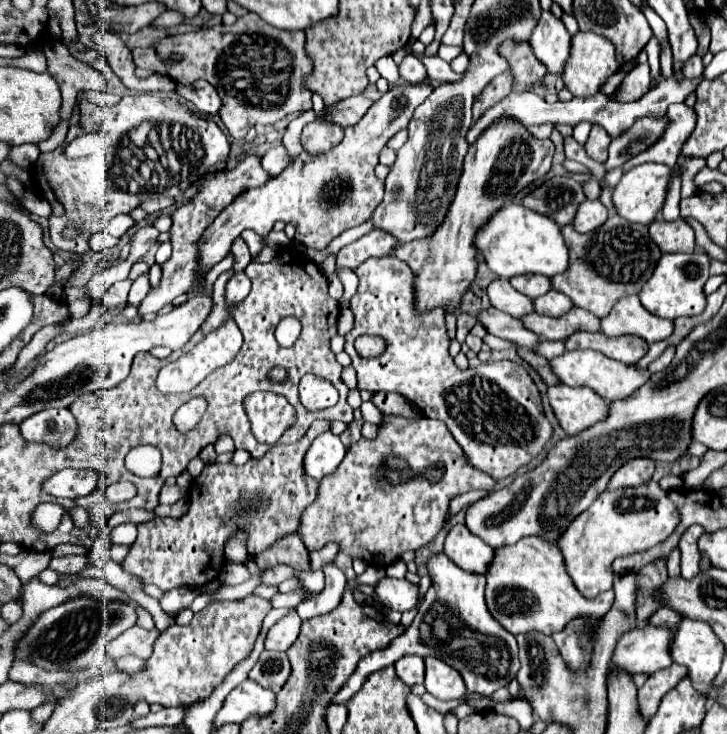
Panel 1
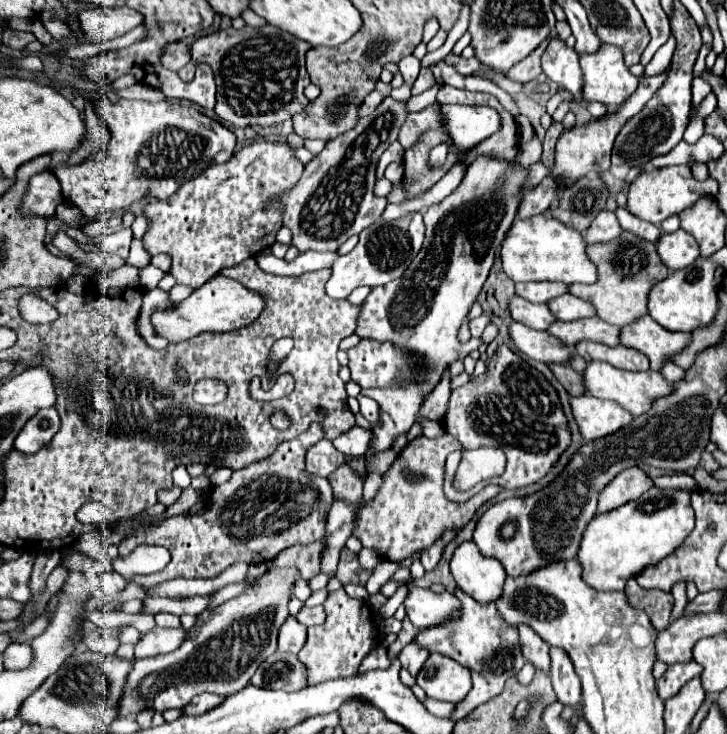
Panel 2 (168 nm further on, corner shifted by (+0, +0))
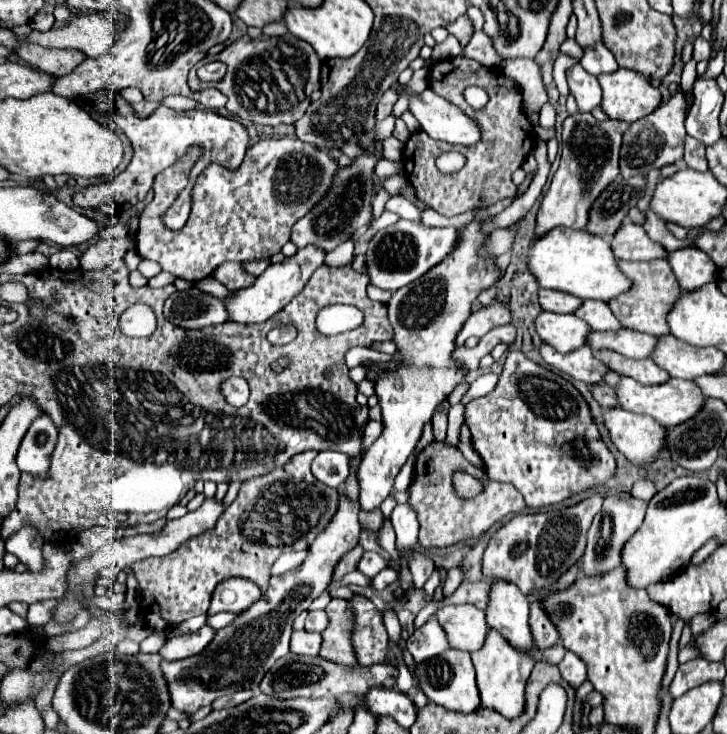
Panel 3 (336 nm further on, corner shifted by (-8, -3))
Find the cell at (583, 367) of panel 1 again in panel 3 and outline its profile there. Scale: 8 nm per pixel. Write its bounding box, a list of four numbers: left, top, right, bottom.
[616,376,706,428]

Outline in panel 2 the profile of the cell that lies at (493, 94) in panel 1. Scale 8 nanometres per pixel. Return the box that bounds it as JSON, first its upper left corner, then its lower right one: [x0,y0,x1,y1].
[506,39,548,85]

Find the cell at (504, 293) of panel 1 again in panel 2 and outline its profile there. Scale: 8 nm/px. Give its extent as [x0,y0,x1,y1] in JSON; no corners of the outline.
[508,295,554,329]

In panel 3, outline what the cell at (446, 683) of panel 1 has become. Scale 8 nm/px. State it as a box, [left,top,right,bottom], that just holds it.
[414,650,480,714]

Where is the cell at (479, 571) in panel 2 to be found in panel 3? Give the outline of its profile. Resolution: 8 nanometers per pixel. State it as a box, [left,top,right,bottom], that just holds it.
[486,580,542,658]

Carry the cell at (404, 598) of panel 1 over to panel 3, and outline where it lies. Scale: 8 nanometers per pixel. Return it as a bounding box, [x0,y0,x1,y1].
[436,604,490,652]

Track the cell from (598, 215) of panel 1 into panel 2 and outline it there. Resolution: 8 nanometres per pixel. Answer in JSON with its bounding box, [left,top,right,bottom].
[584,209,622,243]

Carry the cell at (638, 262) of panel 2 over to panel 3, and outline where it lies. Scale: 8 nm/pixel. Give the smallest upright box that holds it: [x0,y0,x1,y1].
[608,260,682,336]

